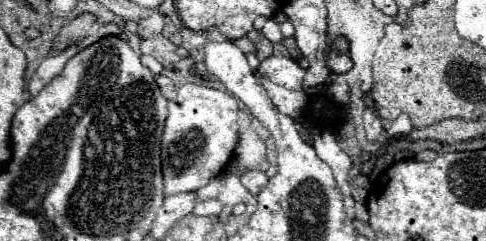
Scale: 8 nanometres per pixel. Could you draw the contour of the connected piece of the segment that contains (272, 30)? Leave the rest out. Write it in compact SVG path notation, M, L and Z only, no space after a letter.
M272 18L266 20L266 24L264 24L264 28L262 28L262 34L264 34L270 42L280 42L280 40L282 40L280 28L278 28L278 24L276 24Z

